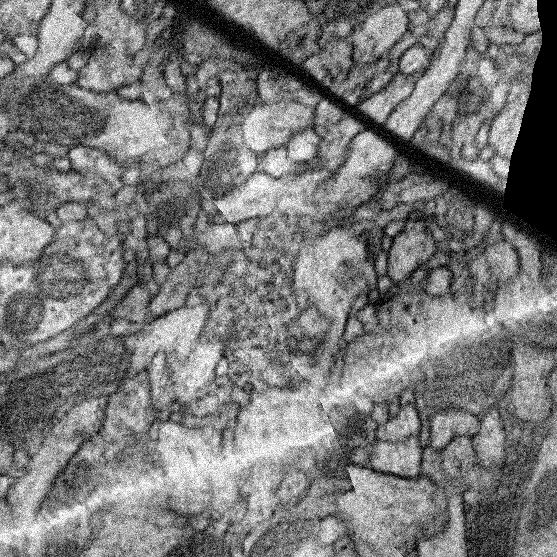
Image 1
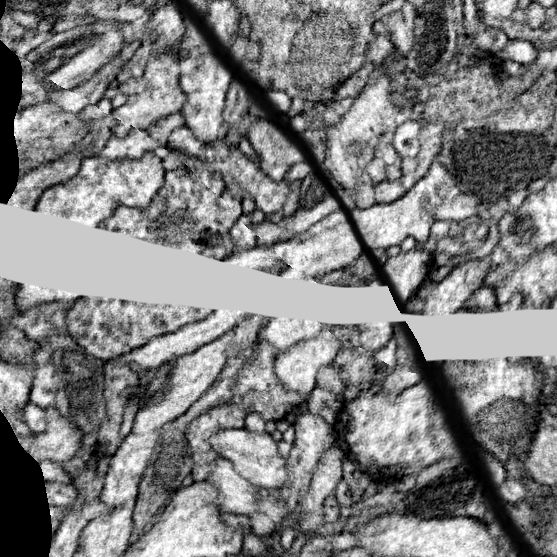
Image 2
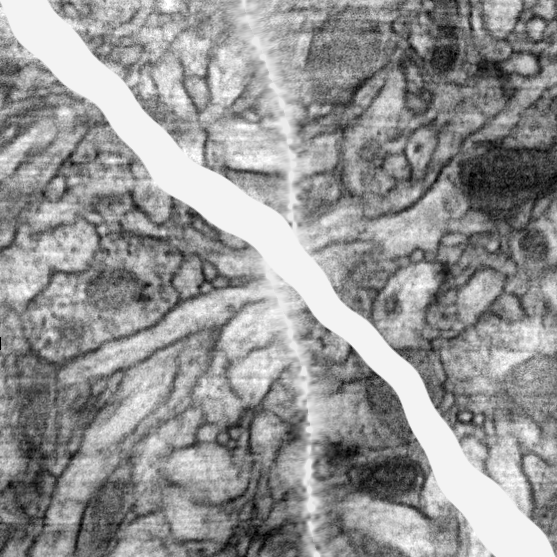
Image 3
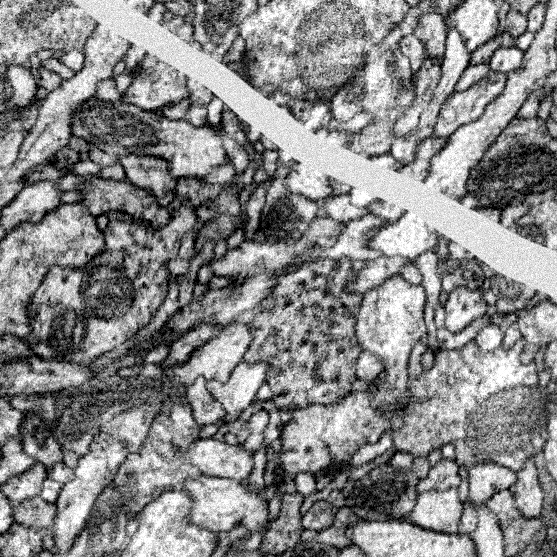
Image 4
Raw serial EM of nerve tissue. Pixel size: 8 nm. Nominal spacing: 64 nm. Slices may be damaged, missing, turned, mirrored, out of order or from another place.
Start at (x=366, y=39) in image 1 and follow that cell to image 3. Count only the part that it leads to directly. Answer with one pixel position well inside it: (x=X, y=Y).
(x=501, y=9)

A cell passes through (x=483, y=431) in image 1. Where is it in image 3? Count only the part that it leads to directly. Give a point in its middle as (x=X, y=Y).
(x=550, y=450)

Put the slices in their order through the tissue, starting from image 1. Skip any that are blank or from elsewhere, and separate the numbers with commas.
1, 4, 3, 2

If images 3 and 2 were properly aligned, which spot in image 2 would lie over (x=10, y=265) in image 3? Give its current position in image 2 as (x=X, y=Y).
(x=73, y=195)

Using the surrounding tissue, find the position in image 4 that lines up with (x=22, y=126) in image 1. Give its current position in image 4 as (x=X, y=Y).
(x=75, y=135)

